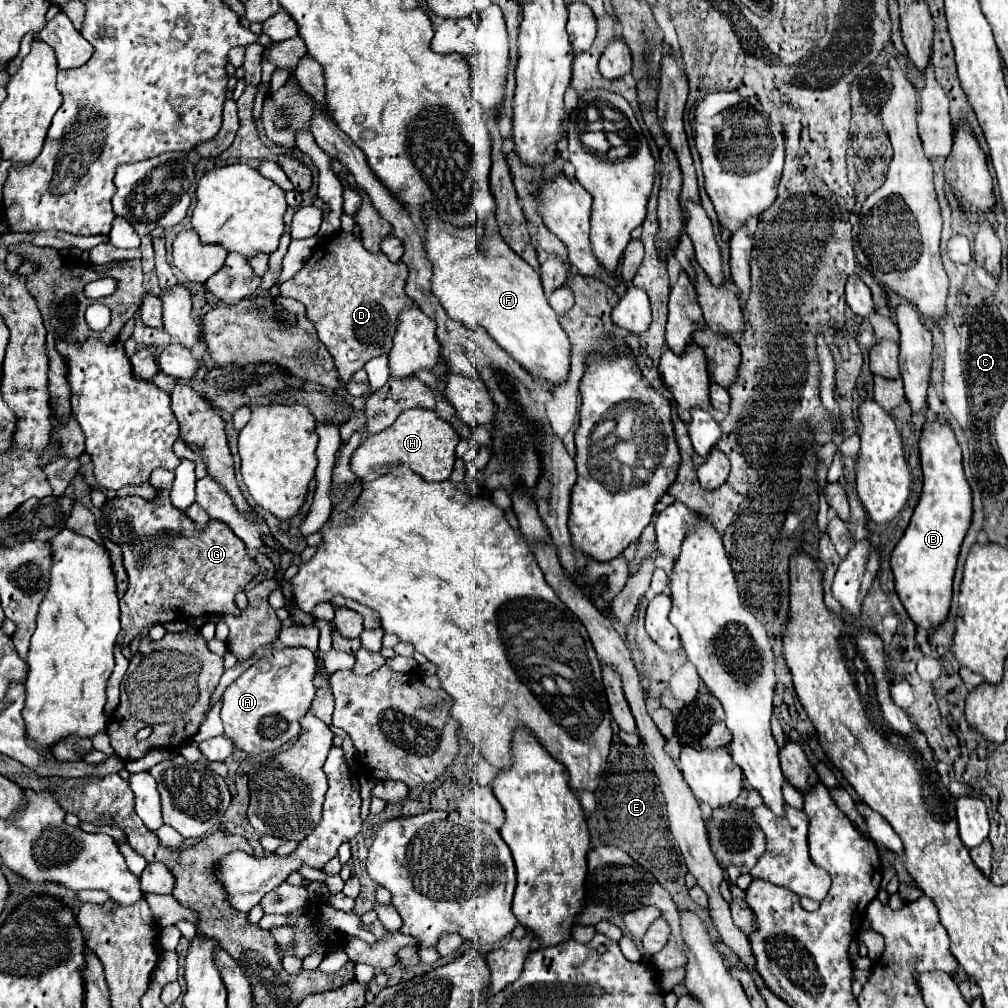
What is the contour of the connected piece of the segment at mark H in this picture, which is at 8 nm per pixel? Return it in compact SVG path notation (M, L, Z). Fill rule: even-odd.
M409 409L401 413L393 425L377 435L367 437L351 455L351 469L363 481L373 481L381 475L381 469L393 469L397 465L409 465L415 473L427 481L449 479L455 463L455 447L461 441L457 431L429 409Z

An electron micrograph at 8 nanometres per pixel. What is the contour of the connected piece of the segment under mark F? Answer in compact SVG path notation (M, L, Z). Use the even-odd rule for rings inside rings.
M427 211L425 217L425 253L433 265L431 277L431 291L447 311L451 319L461 321L468 329L476 325L485 327L487 333L515 359L523 365L523 369L535 377L543 377L553 385L561 385L569 373L569 353L571 343L567 333L559 325L557 313L549 305L547 297L543 295L539 273L525 263L507 243L501 239L499 231L485 231L483 237L475 235L473 223L467 227L455 227L437 215Z

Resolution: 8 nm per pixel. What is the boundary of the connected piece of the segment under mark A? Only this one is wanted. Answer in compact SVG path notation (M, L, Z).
M305 647L275 649L271 657L257 659L239 679L235 679L225 695L221 707L221 721L225 735L205 739L199 743L199 751L207 761L225 761L235 747L249 755L277 751L301 733L301 717L311 707L315 697L313 685L315 657Z

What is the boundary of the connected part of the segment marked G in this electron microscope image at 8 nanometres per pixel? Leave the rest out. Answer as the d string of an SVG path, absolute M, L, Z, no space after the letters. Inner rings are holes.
M163 468L155 469L150 476L150 483L161 490L161 494L155 501L145 501L141 497L113 497L107 499L107 503L101 509L101 521L99 531L103 537L113 541L123 551L123 565L129 577L129 589L125 597L119 601L121 609L121 627L127 631L123 645L129 645L129 641L135 635L147 637L147 631L153 627L153 623L159 621L175 621L181 615L181 621L189 621L197 615L237 615L241 613L233 601L233 597L247 587L247 583L259 573L259 565L253 557L247 555L245 545L241 539L233 535L233 531L223 523L211 519L205 533L199 533L193 525L193 521L183 515L179 509L173 507L169 493L173 487L175 471Z

